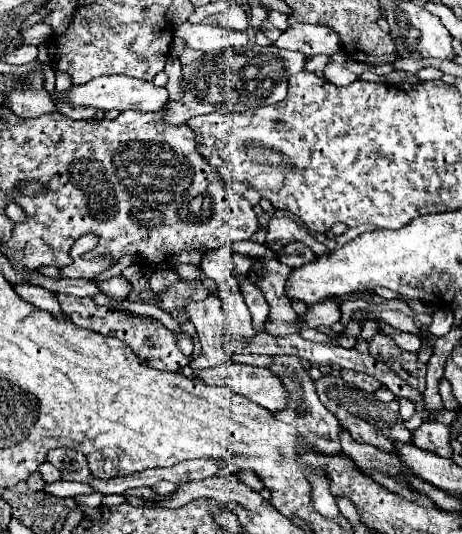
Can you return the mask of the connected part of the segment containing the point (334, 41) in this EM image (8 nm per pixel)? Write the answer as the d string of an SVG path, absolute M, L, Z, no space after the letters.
M294 23L276 41L280 49L292 49L306 55L346 55L336 31L324 23Z

